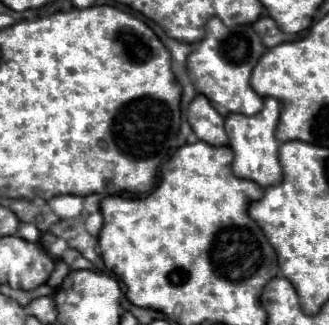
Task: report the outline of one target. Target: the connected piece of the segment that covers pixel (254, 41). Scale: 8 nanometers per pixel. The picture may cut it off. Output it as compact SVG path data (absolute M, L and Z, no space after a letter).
M212 17L206 23L204 31L206 31L204 39L196 45L196 49L188 55L188 61L186 61L188 75L194 89L206 95L212 107L224 117L230 113L242 113L242 115L258 113L264 105L264 99L258 93L254 93L254 89L250 87L250 73L256 61L266 51L258 33L250 25L232 27L230 31L218 17Z

